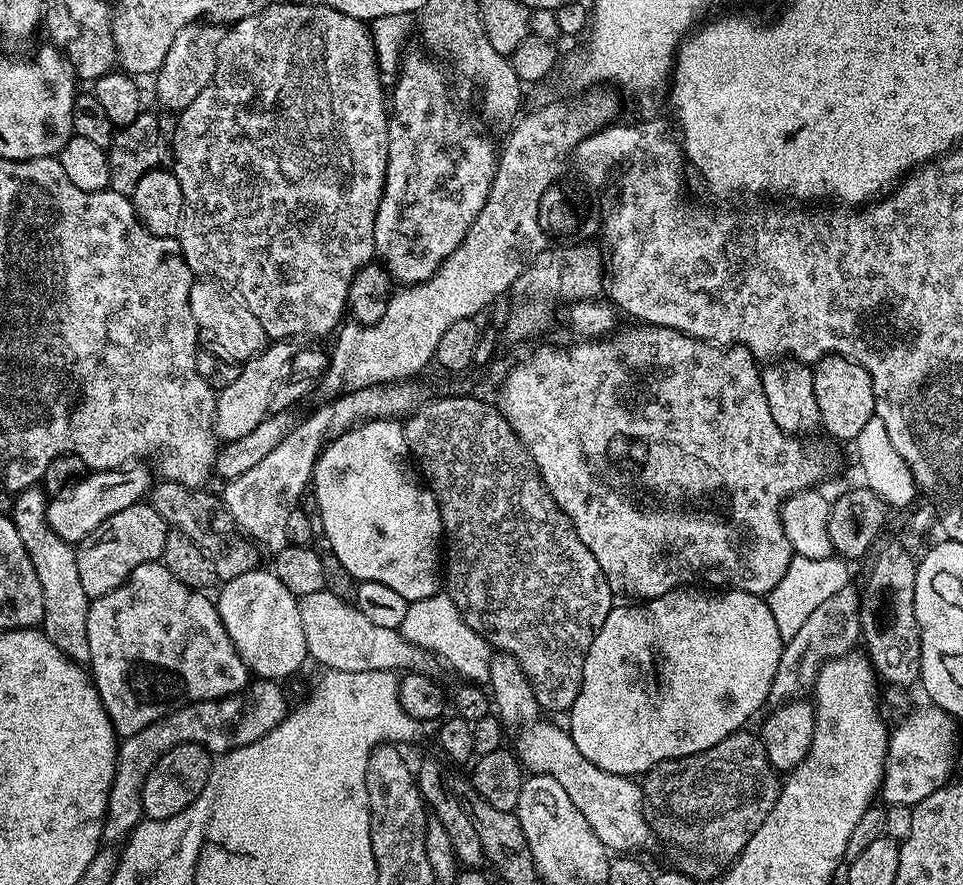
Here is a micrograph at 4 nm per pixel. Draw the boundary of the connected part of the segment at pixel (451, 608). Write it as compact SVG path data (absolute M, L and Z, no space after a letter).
M437 594L430 598L411 601L406 610L403 627L404 637L416 645L417 649L427 650L436 658L441 656L454 671L464 675L465 681L475 682L481 686L487 685L494 649L477 632L470 630L458 606L454 606L448 595Z

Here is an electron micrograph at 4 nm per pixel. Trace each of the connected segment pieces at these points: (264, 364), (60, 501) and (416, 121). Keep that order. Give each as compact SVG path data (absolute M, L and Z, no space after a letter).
M287 340L269 343L257 356L243 361L238 378L234 378L230 386L219 389L216 398L215 430L221 441L243 438L245 434L250 434L250 430L254 430L254 426L258 426L258 422L270 415L276 392L280 385L291 377L292 359L297 350L297 345Z
M144 466L111 468L105 472L89 471L72 487L65 488L62 494L53 495L47 501L50 530L54 530L54 534L58 534L58 538L62 538L67 544L79 545L91 532L98 530L98 526L106 522L106 518L141 503L147 497L153 483L153 473Z
M427 51L403 53L398 75L395 77L396 85L390 88L390 115L388 118L388 161L386 162L386 182L384 183L384 193L380 199L378 206L378 214L374 222L374 242L376 243L376 256L379 263L383 264L386 271L389 272L391 279L400 286L411 286L413 284L424 284L434 275L442 266L442 262L446 258L450 258L450 254L454 254L454 250L458 250L458 246L466 238L466 234L470 230L470 226L474 222L474 218L478 218L478 214L482 210L482 206L486 202L486 198L490 194L490 186L496 177L496 163L498 161L498 148L492 145L492 140L488 136L483 136L470 121L464 120L464 116L460 113L458 105L452 101L452 92L448 89L448 80L444 77L444 72L435 64L437 61L433 59Z

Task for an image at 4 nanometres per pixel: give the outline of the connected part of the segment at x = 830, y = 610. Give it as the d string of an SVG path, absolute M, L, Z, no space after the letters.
M857 587L854 588L843 588L833 597L826 598L825 602L806 618L794 638L785 643L768 695L768 704L771 707L779 707L807 695L815 687L817 675L826 661L847 655L855 649L854 644L857 645L861 639L861 593Z

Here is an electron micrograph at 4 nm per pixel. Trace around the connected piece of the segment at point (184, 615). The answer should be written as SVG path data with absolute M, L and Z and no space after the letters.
M155 560L138 566L122 586L89 603L86 638L90 638L88 664L92 683L120 738L146 730L150 722L158 722L158 718L185 708L187 704L233 696L250 683L249 666L238 654L226 626L222 626L213 597L178 582L165 564Z

